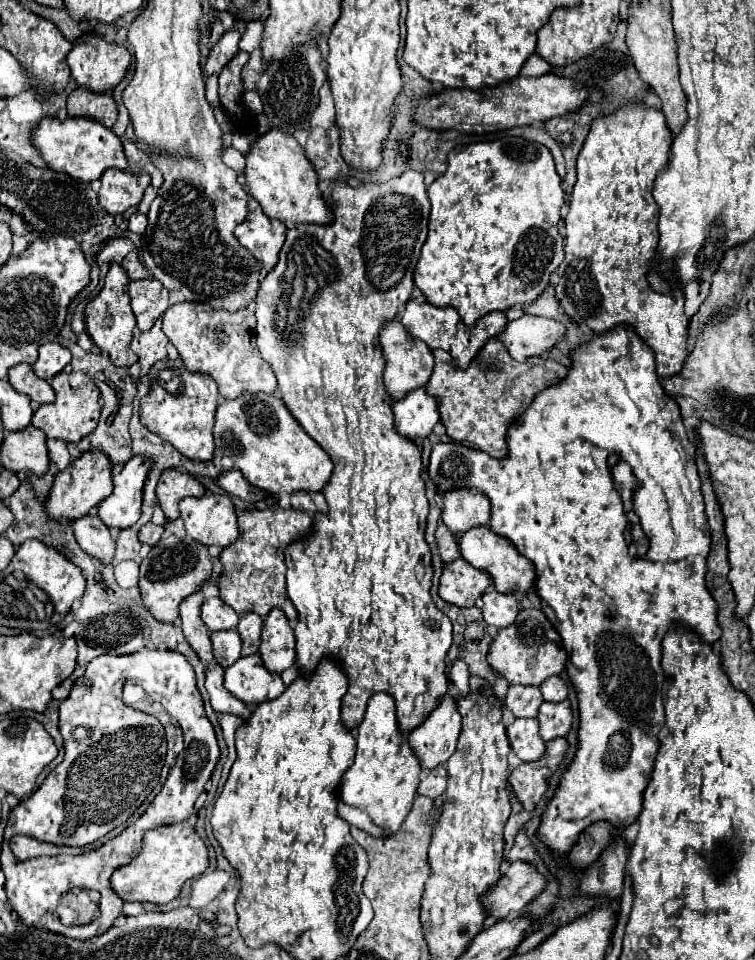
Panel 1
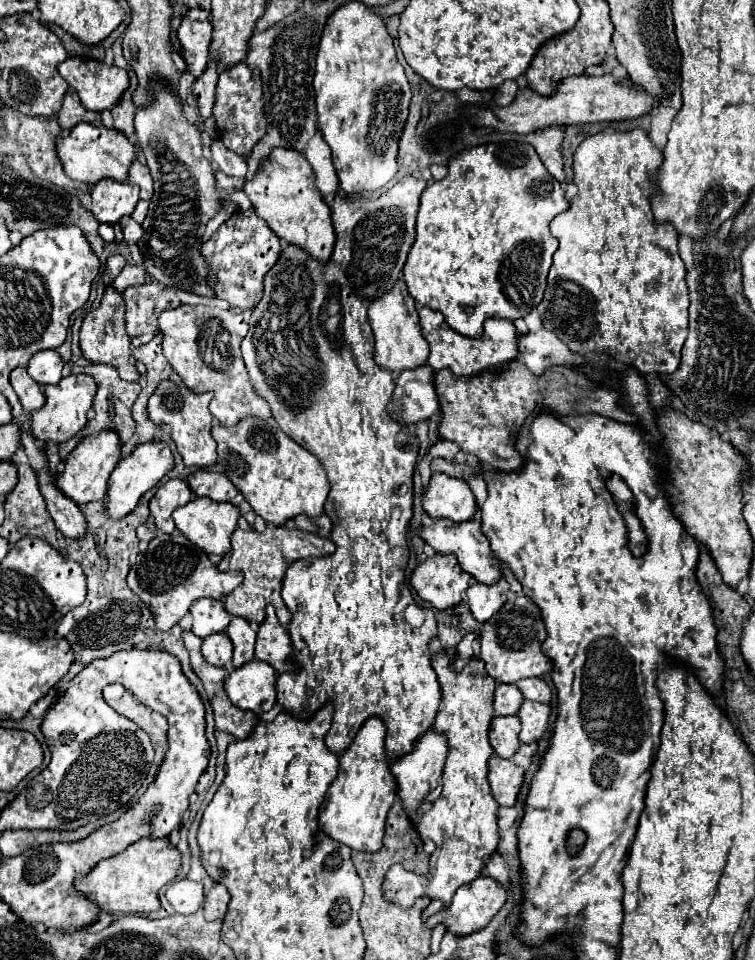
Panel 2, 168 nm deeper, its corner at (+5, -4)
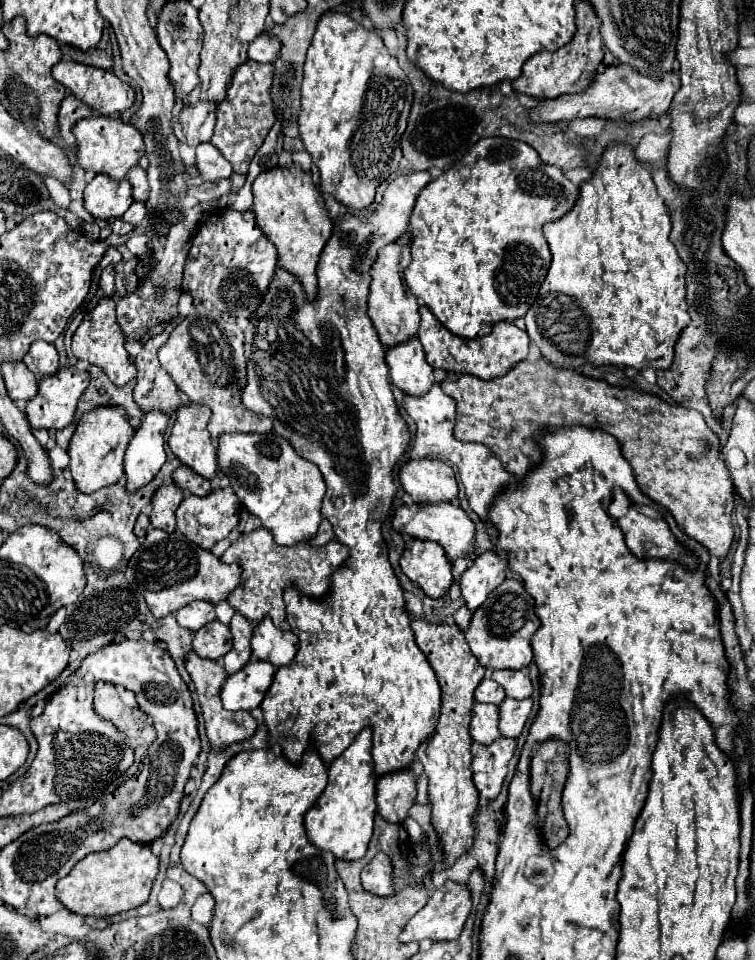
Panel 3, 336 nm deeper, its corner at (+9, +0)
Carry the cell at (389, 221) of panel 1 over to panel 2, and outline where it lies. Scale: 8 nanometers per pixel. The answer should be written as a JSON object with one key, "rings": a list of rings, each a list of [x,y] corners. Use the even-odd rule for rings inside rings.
{"rings":[[[413,175],[403,177],[399,183],[395,183],[391,189],[387,189],[381,197],[345,197],[341,193],[333,193],[333,195],[325,195],[323,201],[329,205],[331,209],[331,219],[333,219],[333,227],[335,227],[335,249],[333,255],[327,263],[319,263],[315,261],[315,257],[307,255],[301,247],[295,245],[287,245],[277,263],[271,267],[271,271],[265,275],[265,289],[263,289],[263,297],[261,301],[255,305],[255,309],[251,311],[251,321],[249,321],[249,333],[245,335],[243,343],[241,343],[241,351],[243,351],[243,359],[249,371],[249,379],[255,385],[255,389],[259,391],[259,395],[263,399],[267,399],[271,413],[275,417],[275,421],[279,423],[281,431],[287,433],[293,441],[297,441],[301,447],[305,447],[307,451],[311,451],[325,467],[329,483],[331,483],[331,491],[329,497],[325,501],[325,513],[327,517],[331,517],[333,521],[333,531],[331,531],[331,539],[337,545],[337,549],[333,555],[325,555],[325,557],[311,557],[311,559],[301,559],[301,561],[293,561],[287,571],[285,571],[285,579],[283,579],[283,591],[281,597],[285,601],[285,605],[291,611],[291,623],[289,623],[289,635],[291,635],[291,643],[293,643],[293,671],[281,673],[277,679],[277,701],[283,705],[283,709],[287,709],[291,715],[295,715],[297,719],[305,719],[307,715],[313,715],[317,709],[321,709],[325,705],[327,699],[333,701],[335,705],[335,715],[333,715],[333,723],[329,733],[325,735],[325,743],[331,751],[343,755],[345,749],[351,745],[355,733],[359,731],[359,727],[363,725],[365,719],[377,715],[383,719],[385,727],[387,727],[387,739],[385,739],[385,749],[387,749],[387,757],[389,759],[397,759],[405,753],[409,753],[413,749],[413,743],[417,741],[419,735],[423,735],[435,721],[439,703],[441,703],[441,689],[437,683],[437,675],[431,667],[431,651],[429,651],[429,643],[433,637],[437,637],[437,619],[435,619],[434,612],[431,608],[424,608],[417,604],[413,599],[411,587],[407,583],[405,577],[405,567],[409,561],[409,545],[407,545],[407,529],[409,523],[413,519],[413,471],[415,471],[415,463],[417,463],[417,449],[419,449],[419,441],[417,437],[409,432],[407,427],[395,423],[389,419],[385,407],[393,395],[395,383],[389,371],[381,371],[381,367],[373,361],[371,349],[373,349],[373,333],[367,321],[367,309],[369,305],[383,297],[387,291],[391,291],[391,287],[395,287],[397,279],[401,279],[403,275],[403,265],[407,261],[409,249],[415,243],[415,221],[417,221],[417,211],[419,211],[419,197],[423,193],[423,189],[427,187],[425,179],[417,179]]]}

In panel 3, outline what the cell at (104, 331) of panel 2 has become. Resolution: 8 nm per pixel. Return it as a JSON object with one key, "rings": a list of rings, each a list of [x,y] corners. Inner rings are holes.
{"rings":[[[103,297],[97,307],[85,315],[85,319],[81,321],[81,325],[77,327],[75,335],[73,335],[73,343],[71,343],[71,351],[79,361],[87,361],[91,365],[97,365],[99,369],[103,369],[103,373],[115,383],[115,385],[125,385],[127,381],[137,377],[137,369],[135,365],[131,365],[129,361],[129,353],[123,347],[125,343],[125,335],[115,319],[115,301],[111,297]]]}

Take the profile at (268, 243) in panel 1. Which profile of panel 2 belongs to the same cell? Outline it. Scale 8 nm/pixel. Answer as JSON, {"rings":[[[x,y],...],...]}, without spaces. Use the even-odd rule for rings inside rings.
{"rings":[[[253,209],[243,213],[233,213],[217,231],[215,235],[203,243],[201,253],[205,255],[207,263],[213,269],[211,287],[215,289],[219,299],[229,301],[231,307],[239,309],[253,309],[263,293],[263,277],[275,265],[281,253],[281,239],[255,215]]]}

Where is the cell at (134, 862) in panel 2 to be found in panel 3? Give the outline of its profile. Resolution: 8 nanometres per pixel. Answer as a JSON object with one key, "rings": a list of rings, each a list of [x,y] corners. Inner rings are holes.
{"rings":[[[121,839],[115,847],[91,853],[81,859],[67,877],[57,883],[59,903],[77,915],[89,917],[107,917],[133,907],[139,907],[147,901],[151,885],[157,877],[159,859],[151,853],[149,845],[139,845],[129,839]]]}

